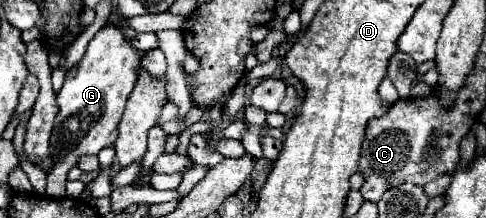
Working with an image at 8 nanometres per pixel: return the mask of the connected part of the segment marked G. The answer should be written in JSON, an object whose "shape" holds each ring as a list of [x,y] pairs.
{"shape":[[[104,26],[88,42],[84,58],[68,70],[66,82],[58,92],[58,116],[52,130],[52,158],[54,168],[48,174],[46,196],[64,198],[64,180],[70,168],[76,166],[84,154],[98,154],[102,148],[112,146],[118,138],[118,122],[124,112],[124,102],[136,84],[140,70],[140,52],[132,46],[116,26]]]}

